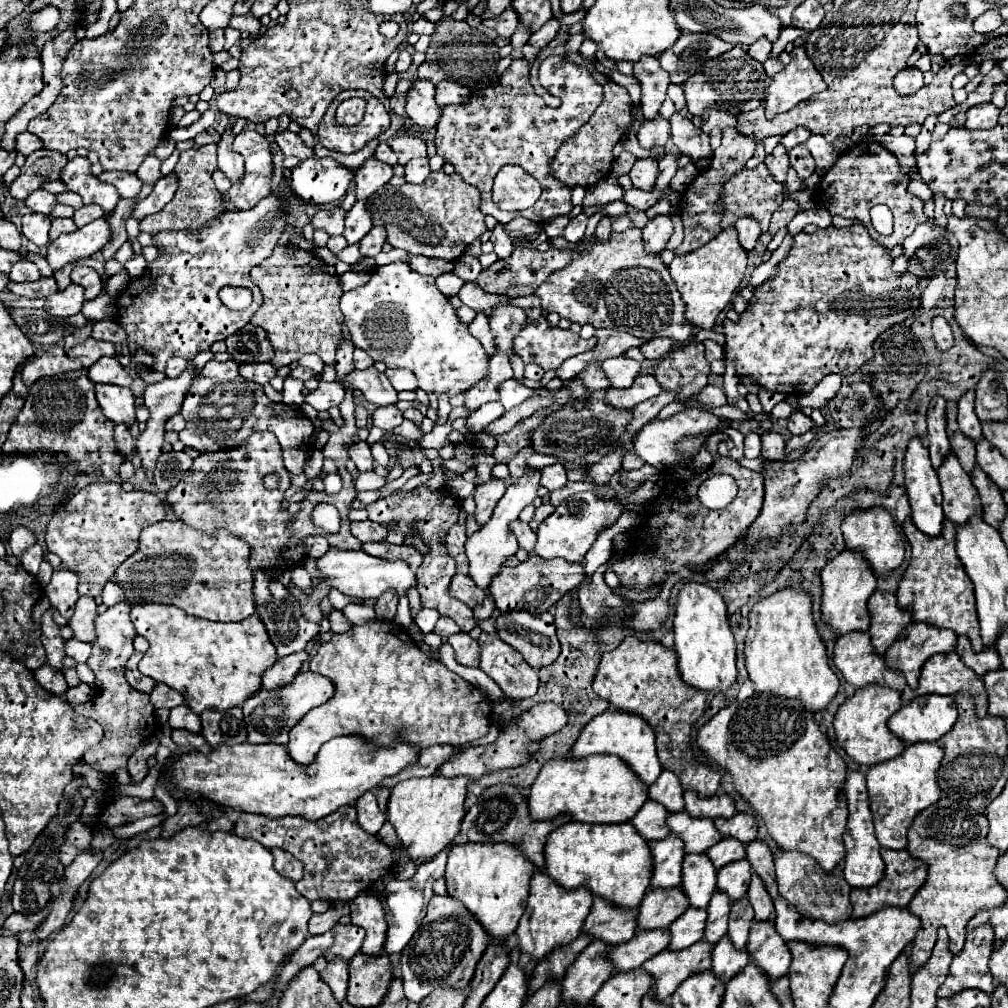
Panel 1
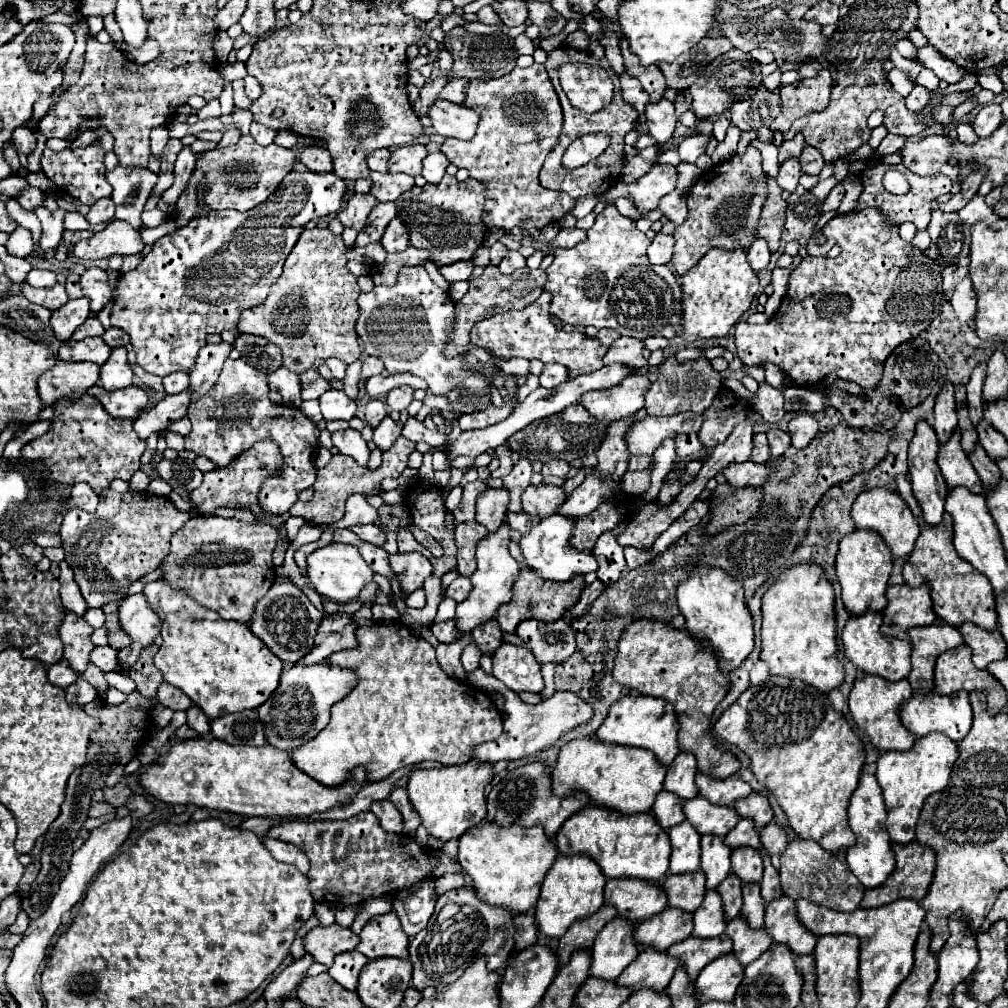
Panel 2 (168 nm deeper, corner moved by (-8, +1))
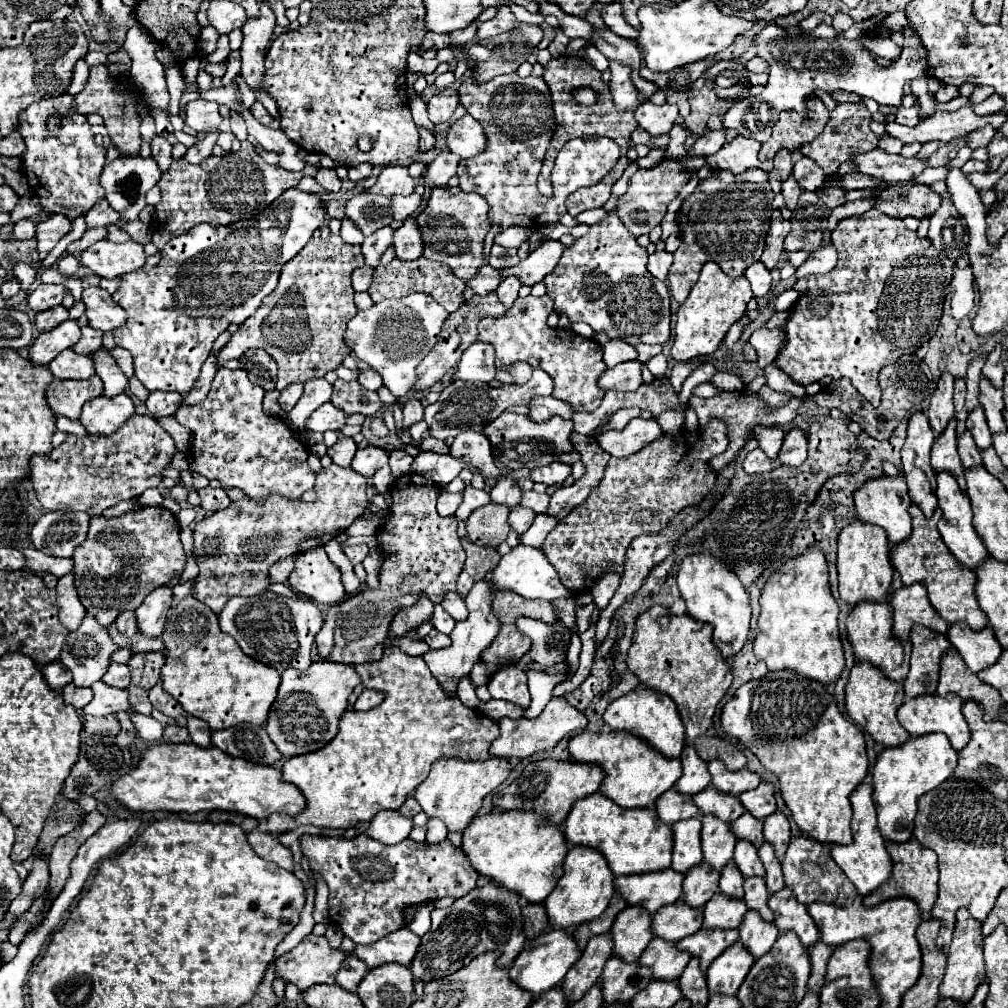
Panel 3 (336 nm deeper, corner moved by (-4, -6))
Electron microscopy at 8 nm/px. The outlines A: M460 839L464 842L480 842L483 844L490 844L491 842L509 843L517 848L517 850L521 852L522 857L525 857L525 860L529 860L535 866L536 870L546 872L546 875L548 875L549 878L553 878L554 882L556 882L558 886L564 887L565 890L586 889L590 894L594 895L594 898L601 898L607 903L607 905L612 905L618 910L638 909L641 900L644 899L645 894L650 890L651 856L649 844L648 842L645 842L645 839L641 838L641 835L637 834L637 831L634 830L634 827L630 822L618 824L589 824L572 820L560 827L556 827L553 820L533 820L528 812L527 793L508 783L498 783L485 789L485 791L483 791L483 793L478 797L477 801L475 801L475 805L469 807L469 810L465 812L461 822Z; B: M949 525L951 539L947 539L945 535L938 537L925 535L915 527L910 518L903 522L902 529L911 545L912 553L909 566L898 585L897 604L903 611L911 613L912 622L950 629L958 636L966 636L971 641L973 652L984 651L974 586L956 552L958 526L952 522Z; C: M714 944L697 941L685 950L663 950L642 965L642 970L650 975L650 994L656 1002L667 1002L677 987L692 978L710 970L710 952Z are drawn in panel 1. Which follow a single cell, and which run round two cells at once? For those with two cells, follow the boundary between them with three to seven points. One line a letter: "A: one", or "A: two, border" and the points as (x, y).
A: two, border (556, 828), (548, 835), (544, 844), (544, 867), (546, 871)
B: one
C: one

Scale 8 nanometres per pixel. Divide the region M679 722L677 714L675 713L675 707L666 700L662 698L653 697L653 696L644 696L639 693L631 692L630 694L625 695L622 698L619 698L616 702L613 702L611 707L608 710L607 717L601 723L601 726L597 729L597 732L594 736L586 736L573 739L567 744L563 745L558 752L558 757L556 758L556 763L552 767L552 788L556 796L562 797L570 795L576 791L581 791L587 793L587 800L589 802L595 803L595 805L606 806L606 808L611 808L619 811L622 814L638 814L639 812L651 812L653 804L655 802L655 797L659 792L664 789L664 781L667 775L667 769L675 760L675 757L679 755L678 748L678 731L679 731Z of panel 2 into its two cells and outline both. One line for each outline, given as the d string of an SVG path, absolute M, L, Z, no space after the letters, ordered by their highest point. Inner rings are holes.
M631 692L613 702L607 717L597 729L594 737L600 742L649 750L655 753L662 765L669 767L680 752L678 748L679 727L675 707L670 702L662 698Z
M594 736L573 739L563 745L552 767L552 788L556 796L576 791L587 793L587 800L622 814L651 812L655 797L664 789L668 767L662 765L655 753L633 746L600 742Z

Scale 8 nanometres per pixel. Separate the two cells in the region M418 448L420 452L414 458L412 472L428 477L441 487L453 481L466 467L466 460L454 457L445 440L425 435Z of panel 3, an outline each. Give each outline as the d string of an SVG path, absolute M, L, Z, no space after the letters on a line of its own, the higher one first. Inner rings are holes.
M425 435L424 440L418 444L418 448L420 451L450 453L450 447L445 444L445 440L437 439L430 435Z
M420 451L412 463L412 472L428 477L430 481L435 481L439 486L445 486L453 481L466 467L466 460L462 457L454 457L452 453L437 453L432 451Z

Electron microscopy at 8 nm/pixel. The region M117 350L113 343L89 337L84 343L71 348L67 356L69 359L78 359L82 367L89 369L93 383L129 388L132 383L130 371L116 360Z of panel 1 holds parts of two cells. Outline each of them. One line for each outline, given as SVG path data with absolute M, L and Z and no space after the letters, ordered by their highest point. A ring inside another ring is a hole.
M89 337L84 343L77 344L67 352L69 359L78 359L82 363L82 367L90 369L104 357L117 357L117 350L113 343L99 341Z
M104 357L97 363L91 365L88 370L91 381L96 384L111 384L121 387L131 385L131 375L129 369L118 363L116 358Z

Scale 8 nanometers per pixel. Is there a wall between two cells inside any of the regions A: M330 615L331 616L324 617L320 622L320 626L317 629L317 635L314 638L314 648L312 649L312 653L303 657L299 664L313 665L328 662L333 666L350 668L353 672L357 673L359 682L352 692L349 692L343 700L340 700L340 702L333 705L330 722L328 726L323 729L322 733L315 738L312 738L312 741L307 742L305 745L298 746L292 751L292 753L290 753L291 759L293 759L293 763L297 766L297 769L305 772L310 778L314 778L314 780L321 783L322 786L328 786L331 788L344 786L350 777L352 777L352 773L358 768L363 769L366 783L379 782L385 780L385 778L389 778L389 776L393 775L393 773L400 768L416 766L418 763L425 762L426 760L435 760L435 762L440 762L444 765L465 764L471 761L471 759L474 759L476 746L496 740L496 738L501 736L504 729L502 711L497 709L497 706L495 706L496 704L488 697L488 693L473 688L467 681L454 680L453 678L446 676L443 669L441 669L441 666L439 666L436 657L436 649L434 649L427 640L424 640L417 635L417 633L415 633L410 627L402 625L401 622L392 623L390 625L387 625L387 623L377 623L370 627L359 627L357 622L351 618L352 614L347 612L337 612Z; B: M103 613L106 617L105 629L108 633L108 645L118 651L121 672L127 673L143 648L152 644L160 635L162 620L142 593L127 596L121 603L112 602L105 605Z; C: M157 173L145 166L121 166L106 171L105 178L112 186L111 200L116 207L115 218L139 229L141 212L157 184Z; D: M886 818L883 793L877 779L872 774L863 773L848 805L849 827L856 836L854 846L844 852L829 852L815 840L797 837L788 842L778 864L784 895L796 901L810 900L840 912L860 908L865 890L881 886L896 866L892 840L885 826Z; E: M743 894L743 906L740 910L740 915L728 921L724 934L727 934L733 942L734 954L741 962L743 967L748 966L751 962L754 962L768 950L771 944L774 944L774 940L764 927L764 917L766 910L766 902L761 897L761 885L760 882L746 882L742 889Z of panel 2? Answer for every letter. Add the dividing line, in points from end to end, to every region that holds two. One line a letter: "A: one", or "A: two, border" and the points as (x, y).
A: two, border (359, 627), (355, 631), (356, 646), (334, 652), (327, 661)
B: two, border (120, 603), (118, 607), (118, 620), (121, 628), (131, 641), (126, 647), (117, 650)
C: one
D: two, border (844, 851), (846, 864), (865, 889)
E: two, border (741, 914), (746, 917), (747, 922), (751, 926), (755, 928), (764, 927)

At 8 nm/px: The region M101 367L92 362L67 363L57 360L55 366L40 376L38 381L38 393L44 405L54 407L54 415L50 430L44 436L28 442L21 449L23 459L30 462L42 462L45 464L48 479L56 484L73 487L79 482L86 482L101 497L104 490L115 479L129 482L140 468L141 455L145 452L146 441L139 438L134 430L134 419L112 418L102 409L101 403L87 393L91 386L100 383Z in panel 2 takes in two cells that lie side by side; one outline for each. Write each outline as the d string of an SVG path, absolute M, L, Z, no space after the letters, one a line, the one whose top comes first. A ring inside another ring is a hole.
M58 359L53 368L40 376L38 381L39 397L45 406L52 407L59 401L78 402L91 386L100 383L100 370L101 367L92 362L67 363Z
M85 393L78 402L59 401L54 405L54 415L50 430L44 436L28 442L21 449L23 459L45 464L48 479L56 484L73 487L79 482L86 482L101 497L104 490L115 479L129 482L140 468L141 455L145 452L146 441L139 438L134 430L134 419L112 418L102 409L101 403Z

